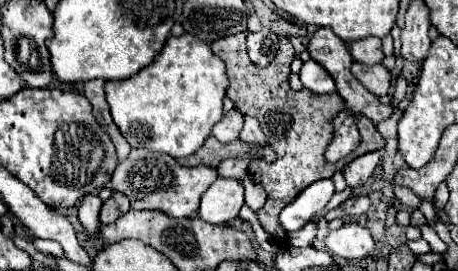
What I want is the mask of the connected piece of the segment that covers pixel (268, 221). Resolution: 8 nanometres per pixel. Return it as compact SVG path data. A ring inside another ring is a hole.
M237 33L231 37L223 37L211 43L211 49L221 57L227 65L227 77L229 77L229 91L227 97L233 101L249 101L249 115L255 117L261 123L263 133L269 137L271 147L277 153L275 163L265 163L265 161L251 161L249 165L249 175L263 183L267 191L267 203L263 209L257 211L257 217L263 225L263 229L279 243L285 245L287 233L279 227L279 211L291 203L305 187L319 179L333 177L337 169L343 169L349 159L355 159L363 153L377 151L385 145L385 139L379 135L375 125L361 117L359 119L359 131L361 131L361 145L345 159L337 163L327 163L323 153L327 145L331 143L333 137L333 119L335 115L343 109L343 99L337 93L329 95L315 95L311 91L293 91L289 87L290 64L295 57L293 45L289 43L287 37L279 37L279 50L277 59L271 62L267 69L261 69L251 63L247 57L247 47L245 47L245 33Z

